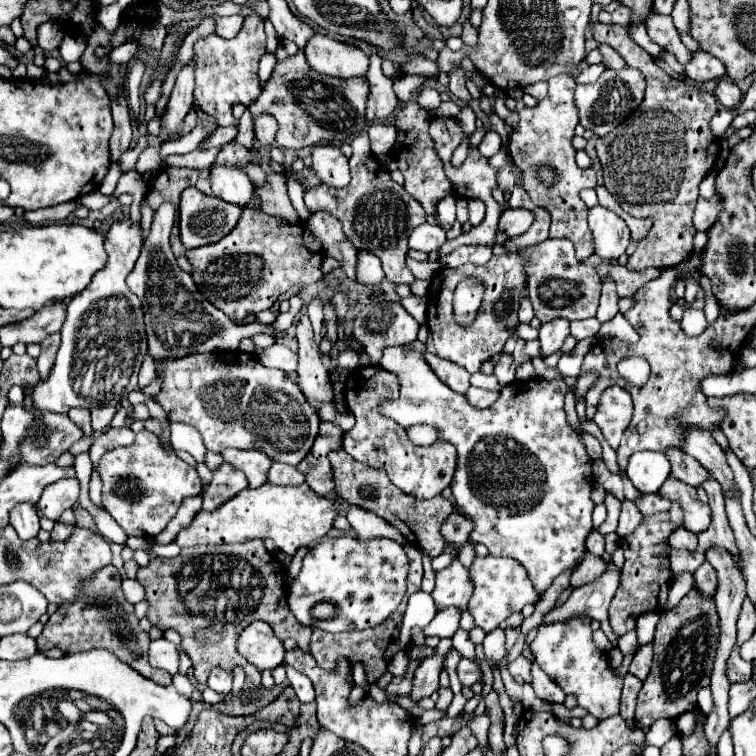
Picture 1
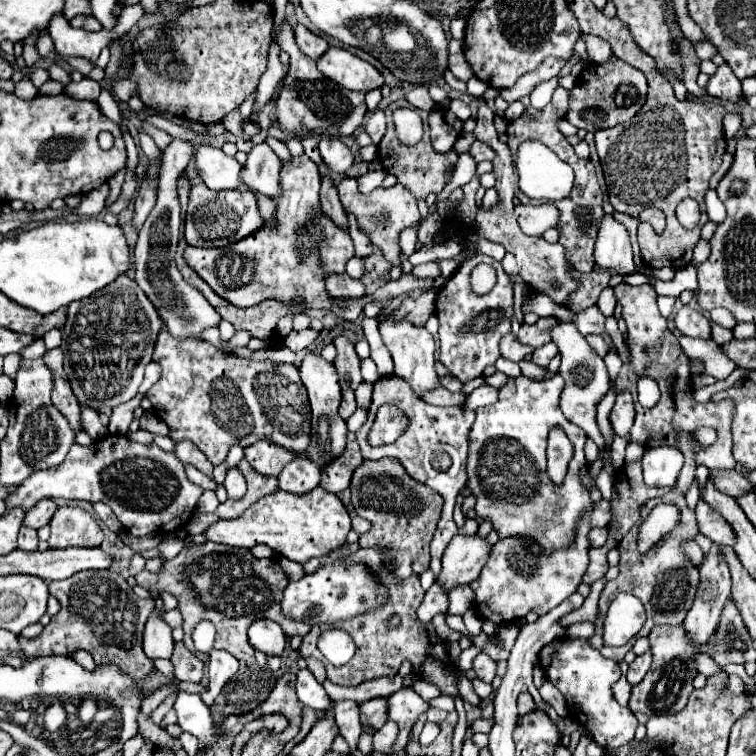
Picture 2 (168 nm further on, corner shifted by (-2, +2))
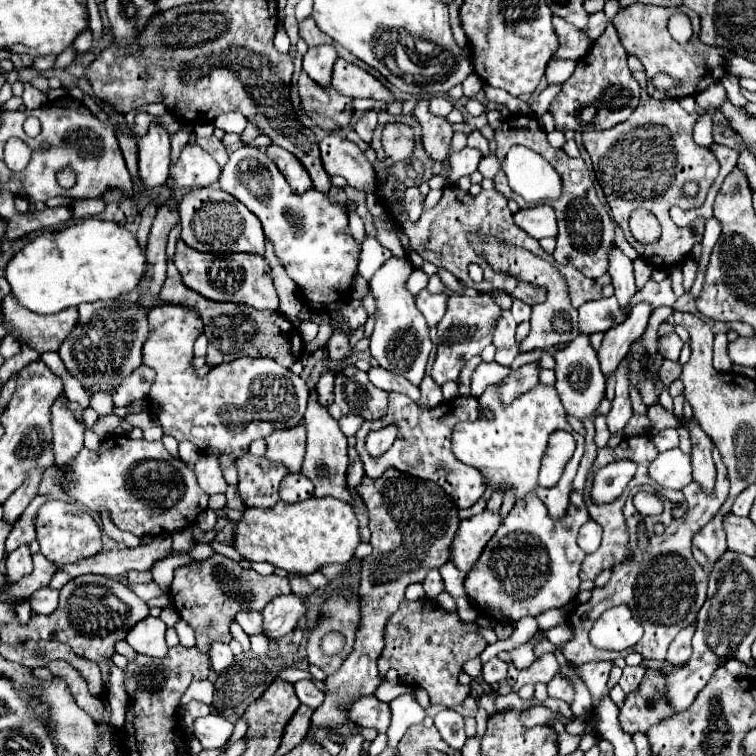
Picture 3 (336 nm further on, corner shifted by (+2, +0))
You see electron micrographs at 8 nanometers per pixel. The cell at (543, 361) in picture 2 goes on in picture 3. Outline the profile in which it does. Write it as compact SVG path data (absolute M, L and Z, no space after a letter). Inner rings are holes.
M527 363L515 371L511 371L511 375L507 375L501 383L503 383L503 399L505 403L511 403L511 399L515 399L515 395L529 391L531 387L535 387L535 383L539 381L539 363Z

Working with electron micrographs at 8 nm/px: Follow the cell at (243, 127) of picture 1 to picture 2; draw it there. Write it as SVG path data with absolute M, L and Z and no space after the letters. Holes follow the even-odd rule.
M255 193L255 195L257 195L259 211L261 211L261 215L263 215L265 223L273 225L273 223L275 223L275 201L273 201L273 199L269 199L269 197L265 197L265 195L261 195L261 193Z

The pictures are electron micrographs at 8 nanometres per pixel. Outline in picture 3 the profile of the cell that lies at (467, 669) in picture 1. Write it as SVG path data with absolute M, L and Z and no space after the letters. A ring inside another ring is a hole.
M493 657L489 659L485 665L483 665L483 671L481 671L481 679L489 685L497 685L499 681L503 681L507 677L507 663L501 661L499 657Z

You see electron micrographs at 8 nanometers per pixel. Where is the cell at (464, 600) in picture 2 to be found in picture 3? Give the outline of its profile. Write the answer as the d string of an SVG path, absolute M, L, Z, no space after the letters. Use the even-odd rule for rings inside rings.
M443 569L443 581L445 581L445 591L459 599L459 597L465 597L465 589L463 589L463 579L465 575L461 571L455 571L455 569Z

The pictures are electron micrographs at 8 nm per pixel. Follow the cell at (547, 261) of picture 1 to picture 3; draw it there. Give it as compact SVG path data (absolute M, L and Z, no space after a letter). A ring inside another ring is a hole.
M471 131L469 133L469 145L473 145L473 147L477 147L485 157L491 153L491 149L489 149L489 141L481 135L481 131Z

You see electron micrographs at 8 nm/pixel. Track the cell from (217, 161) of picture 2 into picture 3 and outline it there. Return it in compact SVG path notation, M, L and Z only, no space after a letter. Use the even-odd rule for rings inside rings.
M189 143L183 147L179 161L173 169L173 181L167 181L167 187L217 187L221 177L219 163L203 151L197 143Z

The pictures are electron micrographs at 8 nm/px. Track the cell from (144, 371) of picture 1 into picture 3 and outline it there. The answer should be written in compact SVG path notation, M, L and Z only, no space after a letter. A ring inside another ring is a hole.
M141 365L131 377L123 379L123 383L115 389L113 393L115 407L125 407L135 399L145 399L149 395L153 381L155 381L155 371L151 371L151 367L147 365Z

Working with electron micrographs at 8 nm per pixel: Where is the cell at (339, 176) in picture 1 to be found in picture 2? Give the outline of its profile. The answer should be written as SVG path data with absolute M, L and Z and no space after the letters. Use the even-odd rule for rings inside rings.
M321 139L319 151L325 165L335 173L345 173L355 163L355 153L341 139Z

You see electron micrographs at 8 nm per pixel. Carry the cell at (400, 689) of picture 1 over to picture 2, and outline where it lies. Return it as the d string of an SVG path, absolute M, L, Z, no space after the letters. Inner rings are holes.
M371 699L365 703L359 703L359 715L361 715L361 725L369 725L371 733L379 731L385 721L387 721L387 705L385 699Z

